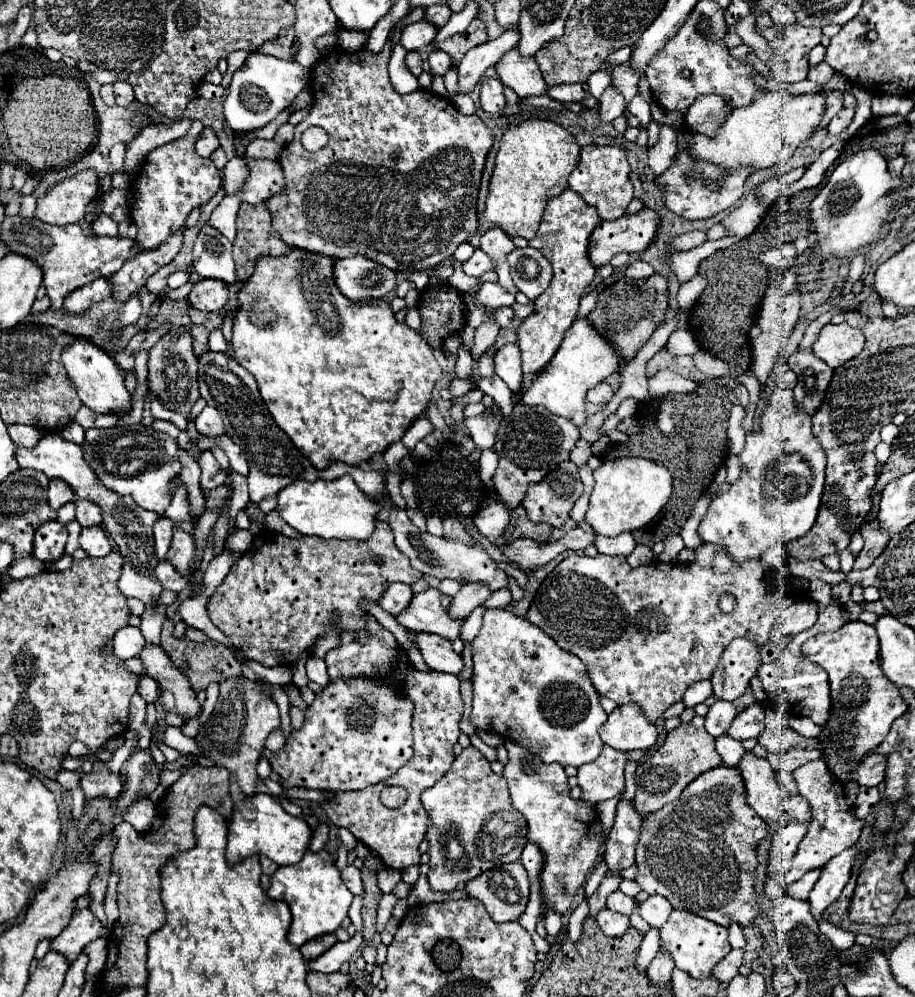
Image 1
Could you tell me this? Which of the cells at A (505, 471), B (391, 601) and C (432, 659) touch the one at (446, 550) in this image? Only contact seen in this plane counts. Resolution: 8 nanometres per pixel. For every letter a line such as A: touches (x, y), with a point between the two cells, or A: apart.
A: apart
B: apart
C: apart

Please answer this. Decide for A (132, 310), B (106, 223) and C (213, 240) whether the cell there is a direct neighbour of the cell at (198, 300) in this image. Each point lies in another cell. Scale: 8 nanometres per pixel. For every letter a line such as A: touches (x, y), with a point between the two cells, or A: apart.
A: apart
B: apart
C: touches (215, 279)

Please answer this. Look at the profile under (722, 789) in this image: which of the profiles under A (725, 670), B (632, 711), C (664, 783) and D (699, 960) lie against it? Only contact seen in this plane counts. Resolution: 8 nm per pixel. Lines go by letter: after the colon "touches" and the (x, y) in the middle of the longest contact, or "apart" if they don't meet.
A: apart
B: apart
C: touches (683, 790)
D: touches (701, 916)

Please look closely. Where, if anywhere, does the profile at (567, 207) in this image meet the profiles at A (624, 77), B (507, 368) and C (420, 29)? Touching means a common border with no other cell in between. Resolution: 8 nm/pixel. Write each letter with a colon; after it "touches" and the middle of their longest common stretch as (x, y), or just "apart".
A: apart
B: touches (521, 362)
C: apart

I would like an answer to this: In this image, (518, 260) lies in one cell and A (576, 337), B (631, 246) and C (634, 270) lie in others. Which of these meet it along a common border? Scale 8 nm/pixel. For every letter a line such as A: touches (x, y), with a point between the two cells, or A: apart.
A: apart
B: apart
C: apart

